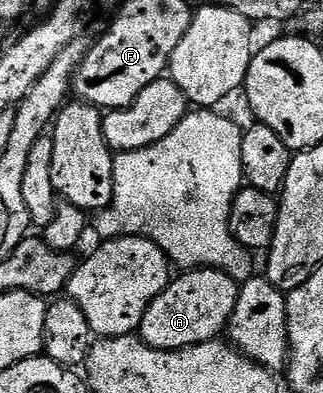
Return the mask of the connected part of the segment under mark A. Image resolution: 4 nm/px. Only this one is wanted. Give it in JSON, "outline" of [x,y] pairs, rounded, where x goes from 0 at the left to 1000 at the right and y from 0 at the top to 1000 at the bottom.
{"outline":[[[598,677],[563,692],[573,695],[551,712],[548,705],[526,710],[505,748],[492,748],[492,758],[455,779],[455,799],[443,799],[430,858],[480,891],[551,896],[560,885],[675,863],[728,799],[746,738],[724,705],[678,677]]]}

